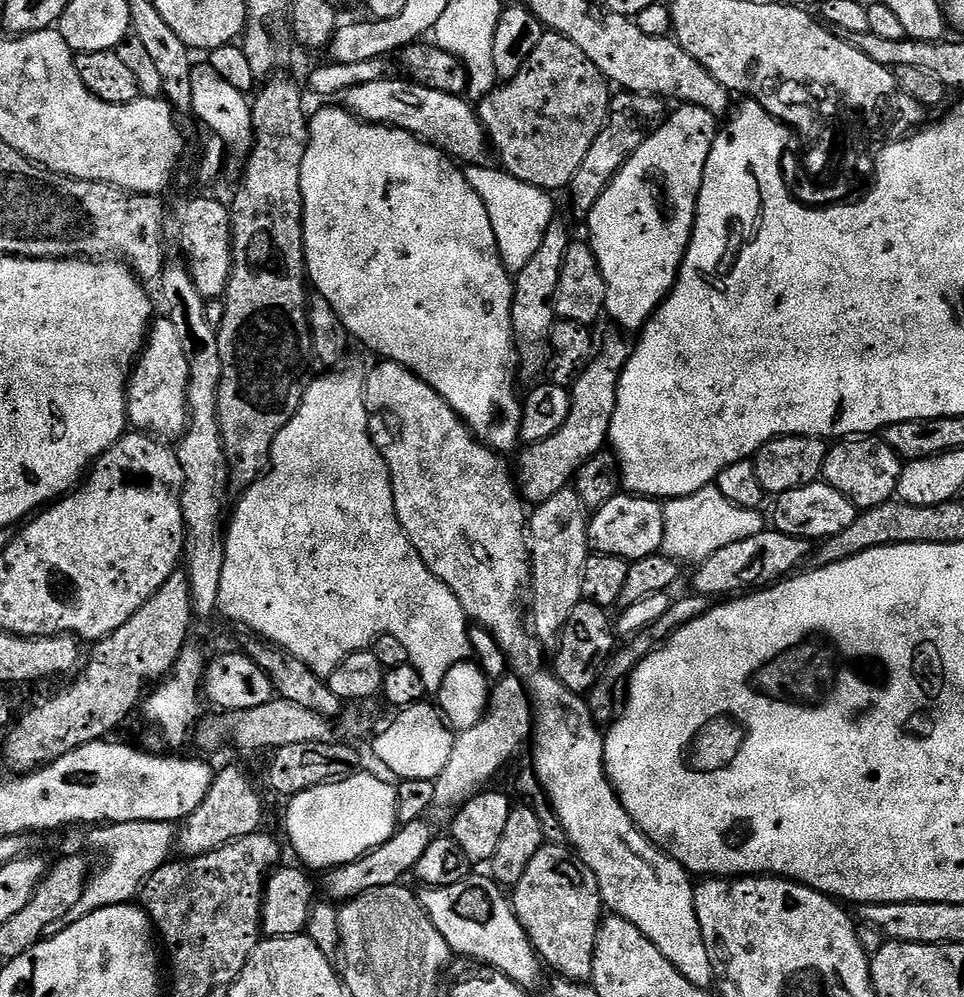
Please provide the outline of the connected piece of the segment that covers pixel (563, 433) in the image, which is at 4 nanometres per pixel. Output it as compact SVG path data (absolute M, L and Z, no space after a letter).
M611 330L599 337L592 361L576 379L570 389L572 401L568 421L550 438L537 444L527 445L519 453L520 465L515 465L514 476L518 481L521 497L529 505L535 506L554 498L561 490L569 487L580 475L582 466L590 462L598 453L605 451L609 443L610 424L614 422L614 408L618 406L618 382L630 355L630 344L619 331Z

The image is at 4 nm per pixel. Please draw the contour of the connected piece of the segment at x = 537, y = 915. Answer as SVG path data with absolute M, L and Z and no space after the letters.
M545 843L538 854L534 854L530 866L526 866L526 874L522 874L513 892L516 893L510 896L512 909L541 961L560 972L556 974L563 979L591 981L596 940L606 909L600 898L598 878L575 851L563 843Z

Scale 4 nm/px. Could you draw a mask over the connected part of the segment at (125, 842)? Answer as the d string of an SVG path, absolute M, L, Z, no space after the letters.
M139 820L138 822L122 822L121 824L105 824L91 829L88 840L100 852L109 852L112 857L91 873L88 884L84 887L82 898L70 909L61 920L50 922L44 928L46 938L53 937L81 921L94 910L102 910L106 906L126 904L137 899L138 893L143 888L150 874L154 874L162 865L169 863L168 856L178 844L178 828L175 823L166 820Z

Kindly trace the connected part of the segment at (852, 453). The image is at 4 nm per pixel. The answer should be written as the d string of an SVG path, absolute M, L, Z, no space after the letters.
M879 435L844 438L829 447L822 480L823 483L834 486L834 490L838 490L846 498L850 498L856 509L863 510L882 506L896 496L901 467L899 454Z

